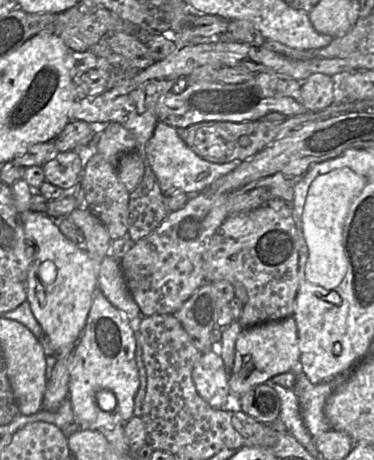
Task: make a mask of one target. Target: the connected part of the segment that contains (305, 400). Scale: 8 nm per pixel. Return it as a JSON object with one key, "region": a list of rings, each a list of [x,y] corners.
{"region":[[[345,370],[329,381],[313,384],[301,371],[295,373],[293,390],[297,396],[303,423],[315,440],[318,435],[331,429],[324,414],[326,399],[330,393],[351,375],[351,370]]]}

